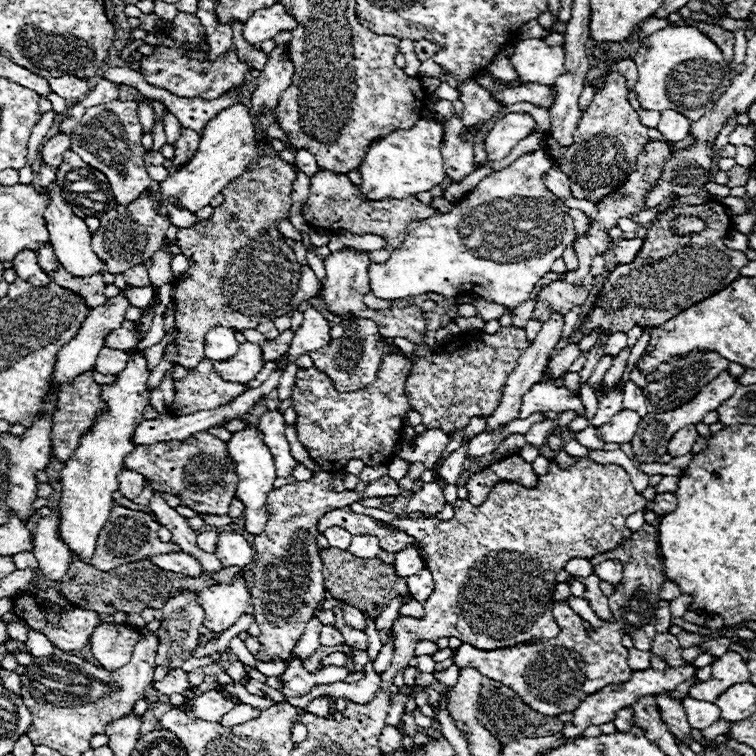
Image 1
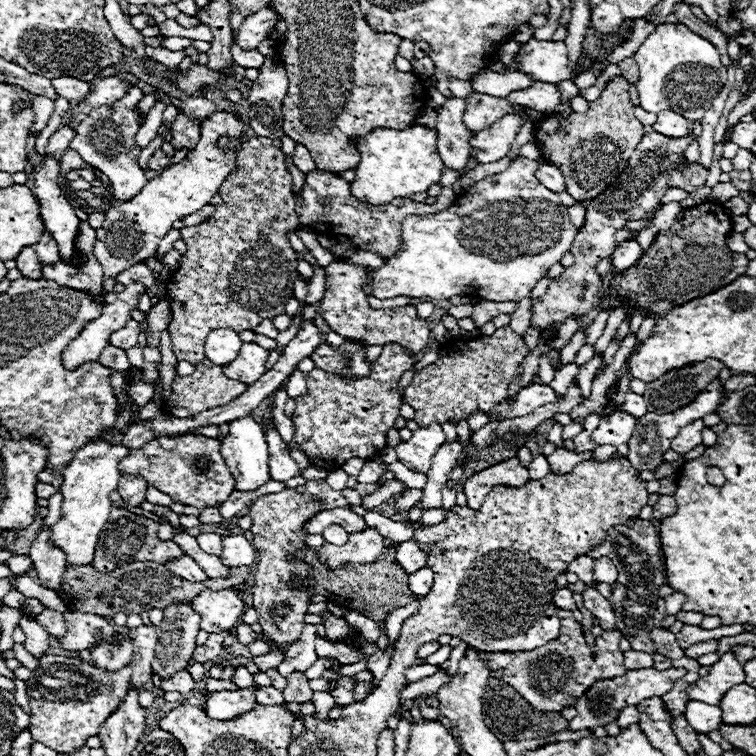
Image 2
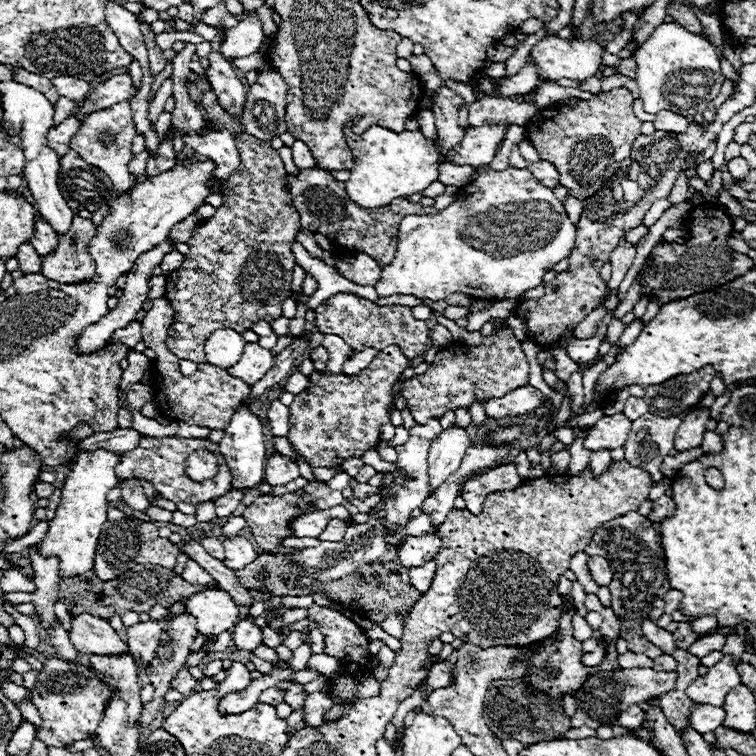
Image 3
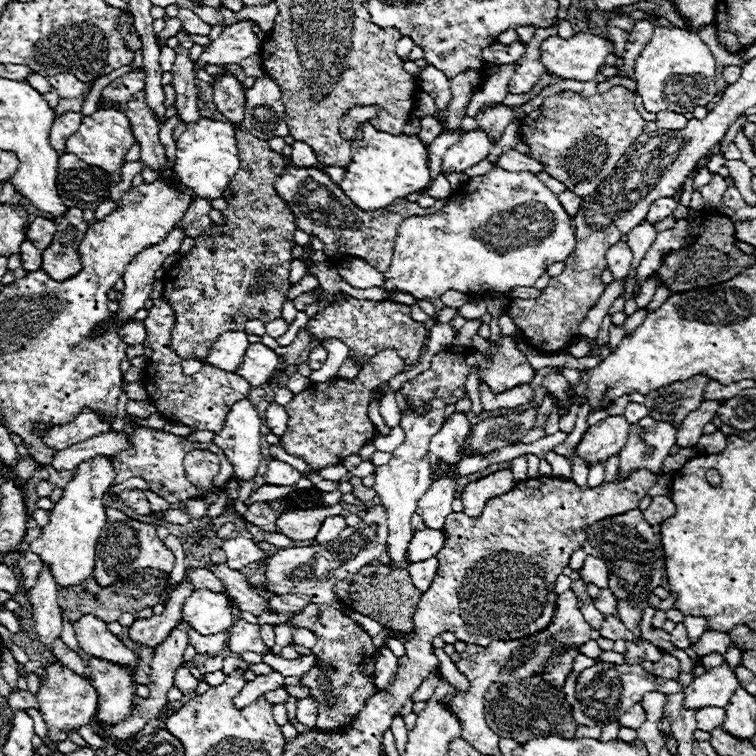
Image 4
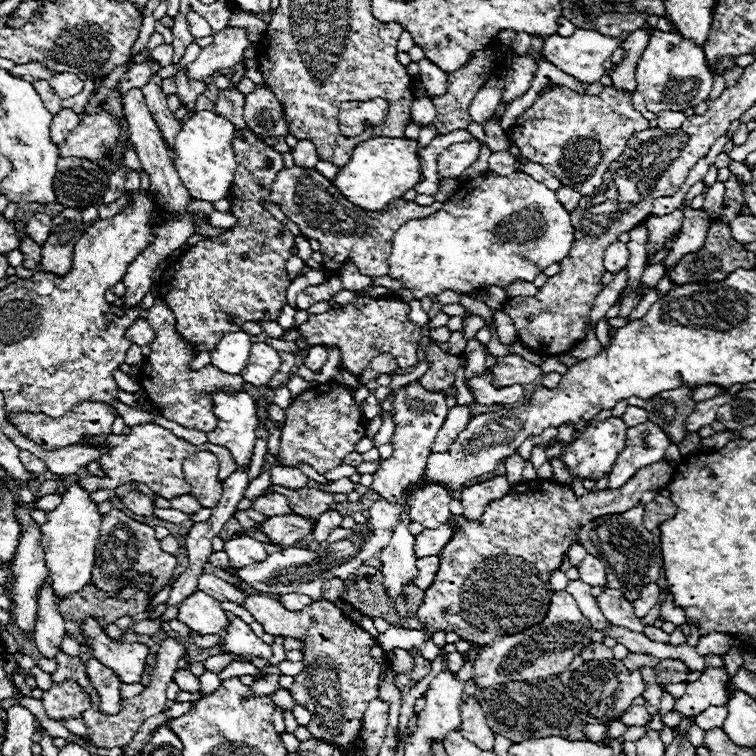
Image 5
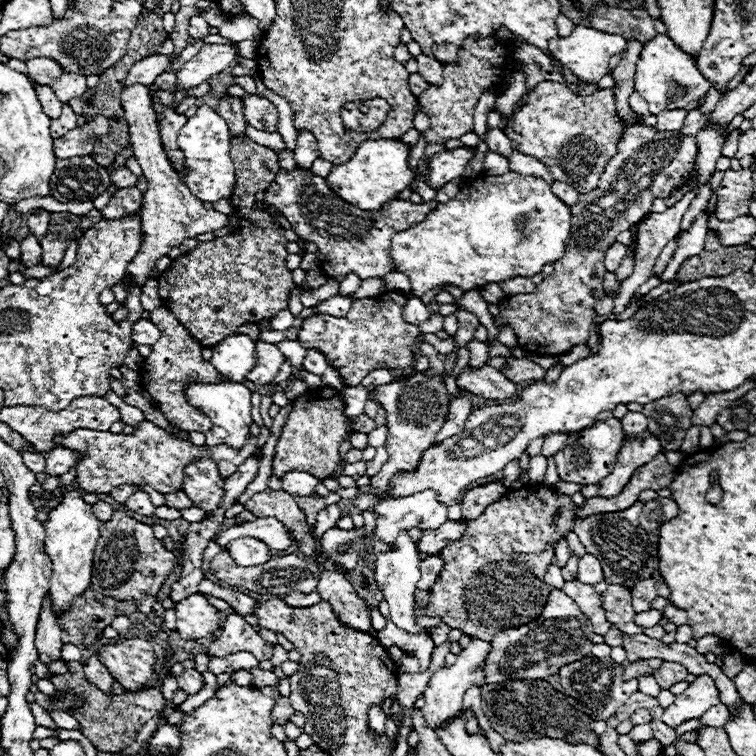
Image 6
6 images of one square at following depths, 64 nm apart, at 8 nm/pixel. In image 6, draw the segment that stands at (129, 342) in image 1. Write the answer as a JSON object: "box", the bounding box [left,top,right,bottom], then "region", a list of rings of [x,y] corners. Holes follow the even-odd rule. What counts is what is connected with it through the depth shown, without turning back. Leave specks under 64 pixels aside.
{"box":[132,320,160,344],"region":[[[138,320],[132,326],[132,340],[136,344],[154,344],[160,338],[160,330],[150,320]]]}

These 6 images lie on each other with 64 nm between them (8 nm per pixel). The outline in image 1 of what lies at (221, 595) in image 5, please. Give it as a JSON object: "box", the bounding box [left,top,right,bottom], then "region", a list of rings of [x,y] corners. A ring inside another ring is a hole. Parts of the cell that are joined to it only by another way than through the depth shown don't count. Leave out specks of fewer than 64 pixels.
{"box":[144,552,202,578],"region":[[[176,552],[176,554],[158,554],[158,556],[148,556],[148,558],[144,558],[144,560],[156,564],[156,566],[162,568],[162,570],[178,572],[178,574],[192,576],[192,578],[198,578],[198,576],[202,574],[200,562],[198,562],[196,558],[184,554],[184,552]]]}

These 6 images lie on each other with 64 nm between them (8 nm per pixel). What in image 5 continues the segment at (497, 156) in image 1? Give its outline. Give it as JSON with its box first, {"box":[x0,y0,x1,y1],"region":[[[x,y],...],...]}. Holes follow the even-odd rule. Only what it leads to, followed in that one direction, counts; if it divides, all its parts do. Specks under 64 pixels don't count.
{"box":[438,138,482,178],"region":[[[476,138],[446,148],[438,158],[440,178],[458,178],[470,164],[478,160],[480,150],[482,150],[482,142],[478,142]]]}

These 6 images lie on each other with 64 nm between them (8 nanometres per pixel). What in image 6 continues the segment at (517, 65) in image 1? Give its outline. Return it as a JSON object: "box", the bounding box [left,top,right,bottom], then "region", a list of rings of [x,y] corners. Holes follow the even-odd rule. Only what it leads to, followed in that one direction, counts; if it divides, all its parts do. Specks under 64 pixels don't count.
{"box":[548,26,628,82],"region":[[[576,26],[570,36],[566,36],[566,38],[558,36],[558,38],[548,40],[548,54],[554,60],[558,60],[564,68],[568,68],[582,82],[598,82],[602,76],[608,74],[610,58],[618,52],[624,52],[626,46],[628,46],[628,42],[624,36],[614,36],[614,34],[594,30],[594,28]]]}

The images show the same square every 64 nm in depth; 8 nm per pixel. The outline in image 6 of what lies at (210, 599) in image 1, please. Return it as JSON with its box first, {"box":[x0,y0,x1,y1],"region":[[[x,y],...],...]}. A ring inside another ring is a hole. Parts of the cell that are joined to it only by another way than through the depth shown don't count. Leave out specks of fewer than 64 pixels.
{"box":[176,594,222,640],"region":[[[192,594],[176,604],[178,634],[186,640],[198,640],[214,634],[222,628],[220,612],[208,602],[204,594]]]}

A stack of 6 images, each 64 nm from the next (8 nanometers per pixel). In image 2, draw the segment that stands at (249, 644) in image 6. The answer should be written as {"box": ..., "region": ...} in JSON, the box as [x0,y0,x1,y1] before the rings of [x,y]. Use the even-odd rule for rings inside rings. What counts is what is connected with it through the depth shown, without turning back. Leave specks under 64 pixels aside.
{"box":[236,624,258,646],"region":[[[238,624],[238,630],[236,630],[236,638],[238,638],[238,642],[240,642],[240,644],[248,646],[250,642],[254,642],[254,640],[258,638],[258,634],[254,634],[250,626],[246,626],[246,624]]]}

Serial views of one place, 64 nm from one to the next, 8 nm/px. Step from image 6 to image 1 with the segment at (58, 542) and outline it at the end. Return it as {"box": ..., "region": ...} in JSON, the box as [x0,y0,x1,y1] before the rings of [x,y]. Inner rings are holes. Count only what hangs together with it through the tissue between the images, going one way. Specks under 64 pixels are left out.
{"box":[60,348,150,562],"region":[[[134,348],[126,352],[128,354],[128,364],[122,372],[116,374],[116,382],[114,384],[104,384],[100,390],[100,398],[106,402],[106,412],[98,412],[94,426],[90,428],[90,432],[86,432],[80,438],[80,446],[76,448],[74,456],[70,460],[64,462],[62,470],[60,470],[60,480],[64,486],[62,492],[62,520],[60,520],[60,538],[68,544],[68,548],[72,552],[80,552],[84,562],[90,560],[94,548],[96,548],[96,540],[100,534],[100,528],[108,522],[108,514],[114,506],[114,498],[112,494],[118,490],[118,472],[124,468],[124,458],[136,448],[136,444],[132,442],[134,430],[136,426],[144,420],[144,410],[150,404],[150,390],[148,390],[148,378],[150,378],[150,370],[144,358],[144,352],[136,352]]]}

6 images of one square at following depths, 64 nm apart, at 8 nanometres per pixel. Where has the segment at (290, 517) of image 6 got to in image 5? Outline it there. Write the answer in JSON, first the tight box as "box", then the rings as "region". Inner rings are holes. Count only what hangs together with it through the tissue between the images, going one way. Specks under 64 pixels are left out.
{"box":[256,494,292,516],"region":[[[270,494],[270,496],[258,498],[256,510],[264,512],[266,516],[278,516],[278,514],[284,514],[284,512],[292,512],[286,496],[282,496],[282,494]]]}

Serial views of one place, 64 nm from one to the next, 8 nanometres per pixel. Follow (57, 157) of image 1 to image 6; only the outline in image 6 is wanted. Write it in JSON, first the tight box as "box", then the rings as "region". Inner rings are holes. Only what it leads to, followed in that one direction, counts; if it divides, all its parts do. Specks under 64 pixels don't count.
{"box":[52,106,78,140],"region":[[[62,106],[62,114],[56,118],[56,120],[52,120],[52,138],[56,140],[56,138],[60,138],[60,136],[64,136],[68,130],[72,130],[74,126],[78,126],[78,118],[76,118],[76,114],[72,112],[72,108],[70,106]]]}

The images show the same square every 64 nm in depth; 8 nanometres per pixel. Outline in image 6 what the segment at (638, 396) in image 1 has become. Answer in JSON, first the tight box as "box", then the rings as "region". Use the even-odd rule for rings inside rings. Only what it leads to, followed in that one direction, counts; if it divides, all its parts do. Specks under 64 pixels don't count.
{"box":[622,412,646,434],"region":[[[628,412],[622,418],[622,426],[626,434],[640,434],[646,430],[646,416],[642,412]]]}

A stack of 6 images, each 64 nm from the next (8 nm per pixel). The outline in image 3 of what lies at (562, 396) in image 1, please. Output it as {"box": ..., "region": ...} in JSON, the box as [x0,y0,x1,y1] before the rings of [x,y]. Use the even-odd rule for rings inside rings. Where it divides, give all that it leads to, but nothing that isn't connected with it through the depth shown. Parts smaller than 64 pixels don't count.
{"box":[484,384,546,418],"region":[[[526,384],[526,386],[520,386],[512,392],[508,392],[502,398],[488,400],[484,404],[484,410],[486,410],[488,418],[510,418],[510,416],[534,412],[536,408],[540,408],[544,404],[544,400],[546,400],[546,396],[538,388]]]}

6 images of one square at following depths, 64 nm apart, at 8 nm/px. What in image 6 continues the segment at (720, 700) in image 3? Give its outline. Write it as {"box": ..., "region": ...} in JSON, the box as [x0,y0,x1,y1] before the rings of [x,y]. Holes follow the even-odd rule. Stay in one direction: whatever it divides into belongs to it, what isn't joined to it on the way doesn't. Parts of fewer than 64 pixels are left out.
{"box":[662,674,720,728],"region":[[[702,674],[686,688],[684,696],[676,696],[674,704],[664,710],[662,722],[670,728],[676,728],[686,720],[700,718],[708,708],[716,704],[720,704],[720,692],[714,680],[708,674]]]}

